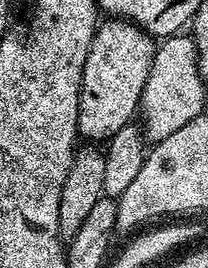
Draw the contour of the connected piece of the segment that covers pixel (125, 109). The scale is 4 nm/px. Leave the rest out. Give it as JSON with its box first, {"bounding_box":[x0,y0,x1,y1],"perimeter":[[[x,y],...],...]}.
{"bounding_box":[77,17,157,145],"perimeter":[[[109,17],[98,26],[91,41],[91,49],[87,49],[87,65],[83,65],[77,122],[77,134],[82,140],[93,145],[104,144],[111,137],[115,137],[115,133],[119,133],[119,129],[126,127],[138,114],[143,85],[147,85],[147,73],[151,73],[151,61],[156,52],[157,43],[154,36],[146,33],[141,27],[136,27],[127,19]]]}

